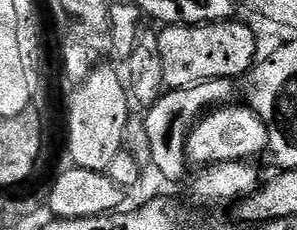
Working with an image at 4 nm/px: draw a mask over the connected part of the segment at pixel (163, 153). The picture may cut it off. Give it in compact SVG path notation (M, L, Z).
M220 78L198 86L188 86L182 90L169 90L161 95L154 106L144 111L147 136L151 140L153 166L163 177L177 182L184 176L185 168L187 168L185 144L190 130L206 112L234 101L233 86L235 86L234 79Z

